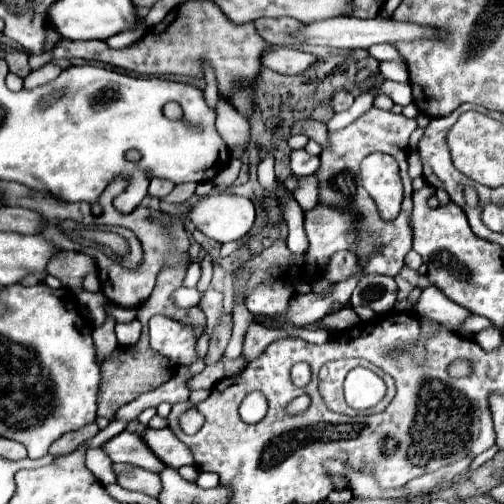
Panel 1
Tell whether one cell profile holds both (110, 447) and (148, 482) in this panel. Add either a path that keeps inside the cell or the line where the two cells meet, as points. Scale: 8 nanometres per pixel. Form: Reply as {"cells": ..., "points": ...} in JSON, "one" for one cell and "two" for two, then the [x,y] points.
{"cells":"two","points":[[113,463],[133,464],[134,466],[140,466],[140,468],[144,468],[144,470],[149,470],[150,472],[157,473]]}

